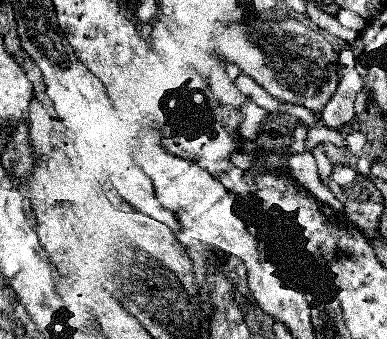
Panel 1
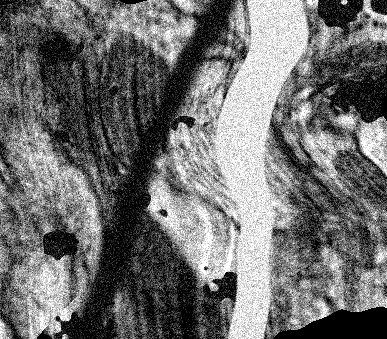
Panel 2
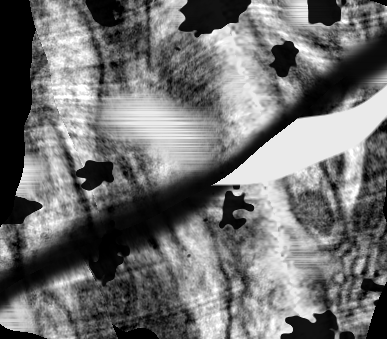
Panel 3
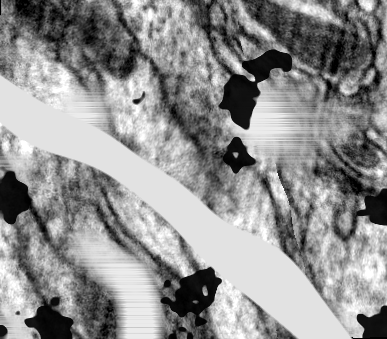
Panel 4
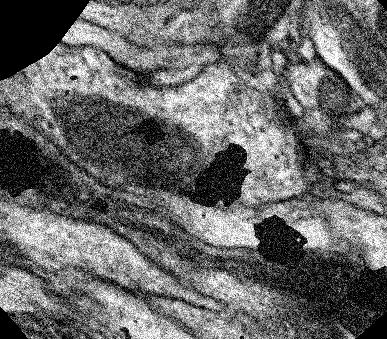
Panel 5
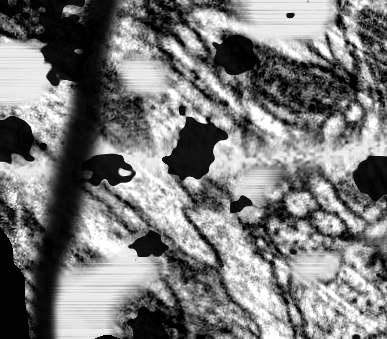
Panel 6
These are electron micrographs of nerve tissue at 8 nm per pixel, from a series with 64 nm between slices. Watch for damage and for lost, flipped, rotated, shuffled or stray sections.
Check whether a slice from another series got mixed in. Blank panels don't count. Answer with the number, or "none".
none

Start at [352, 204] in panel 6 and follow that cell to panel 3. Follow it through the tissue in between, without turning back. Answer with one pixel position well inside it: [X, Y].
[318, 205]

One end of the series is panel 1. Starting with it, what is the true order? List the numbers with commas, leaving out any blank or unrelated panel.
1, 4, 6, 3, 5, 2

